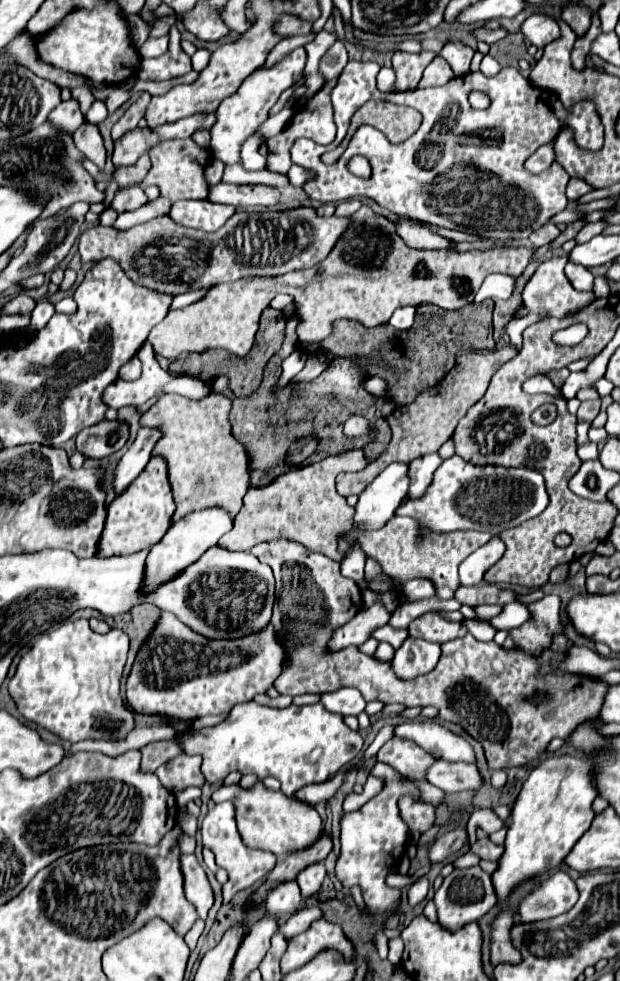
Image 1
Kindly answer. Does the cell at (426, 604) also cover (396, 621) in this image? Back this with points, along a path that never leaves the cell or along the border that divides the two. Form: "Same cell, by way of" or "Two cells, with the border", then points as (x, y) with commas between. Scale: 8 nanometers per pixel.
Same cell, by way of (403, 613)

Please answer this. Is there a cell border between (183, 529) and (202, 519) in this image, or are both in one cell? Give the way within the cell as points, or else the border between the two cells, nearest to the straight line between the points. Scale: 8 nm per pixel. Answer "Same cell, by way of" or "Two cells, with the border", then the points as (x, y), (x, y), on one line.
Same cell, by way of (192, 529)

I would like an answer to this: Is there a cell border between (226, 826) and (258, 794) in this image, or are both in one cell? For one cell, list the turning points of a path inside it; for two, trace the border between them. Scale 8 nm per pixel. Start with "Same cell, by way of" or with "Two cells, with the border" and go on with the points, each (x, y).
Two cells, with the border (216, 804), (220, 802), (233, 802), (238, 832), (242, 836), (244, 844), (250, 848), (271, 852), (277, 856), (278, 860)

